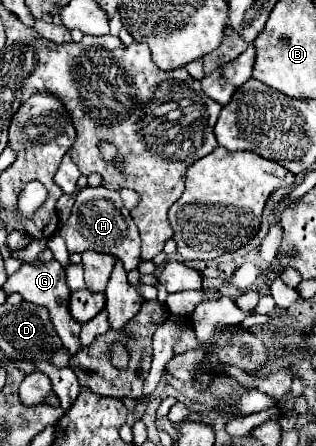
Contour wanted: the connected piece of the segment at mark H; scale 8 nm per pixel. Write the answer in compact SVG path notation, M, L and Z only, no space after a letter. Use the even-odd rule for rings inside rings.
M85 187L83 191L79 191L71 209L71 217L61 225L59 235L65 239L69 253L83 253L87 249L93 249L97 253L109 253L121 259L127 271L137 269L141 261L139 229L133 223L129 211L123 207L119 193L107 187Z

